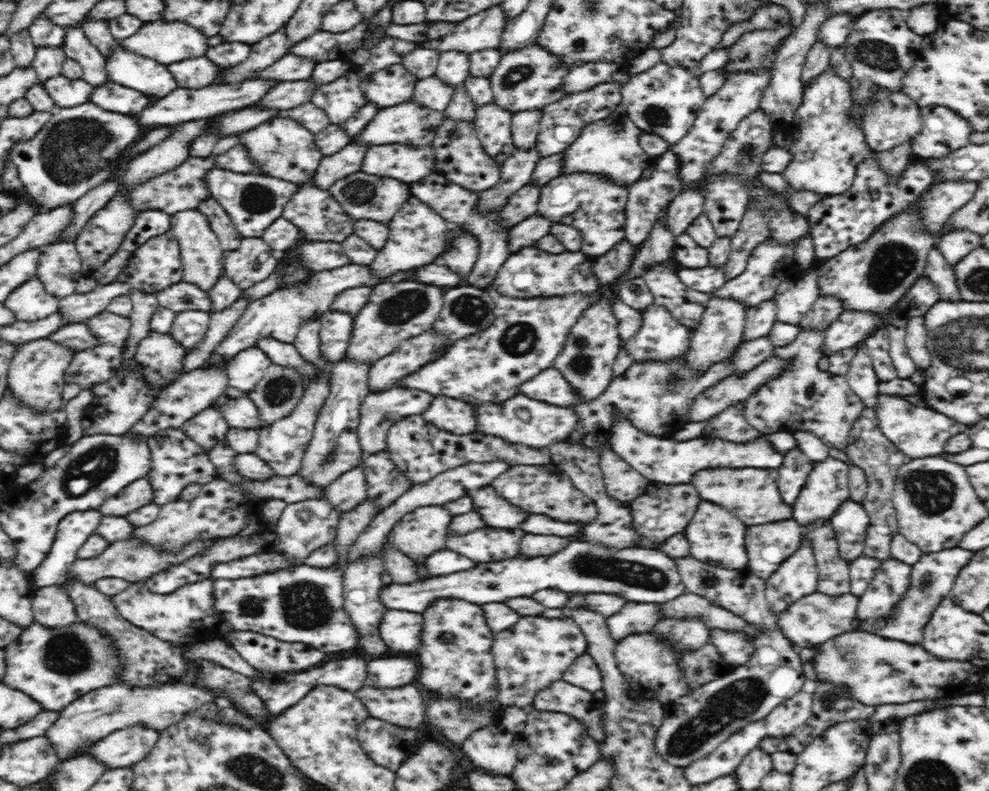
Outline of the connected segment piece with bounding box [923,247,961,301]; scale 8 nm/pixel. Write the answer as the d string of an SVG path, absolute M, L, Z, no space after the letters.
M937 247L928 252L923 276L928 277L936 285L940 295L939 300L959 301L961 299L953 265L946 261Z

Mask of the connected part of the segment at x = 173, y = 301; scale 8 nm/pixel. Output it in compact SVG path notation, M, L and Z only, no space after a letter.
M179 282L154 294L158 306L173 310L175 313L184 311L209 312L212 303L209 293L195 284Z

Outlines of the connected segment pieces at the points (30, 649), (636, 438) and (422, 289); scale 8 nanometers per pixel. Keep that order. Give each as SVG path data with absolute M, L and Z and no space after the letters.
M36 623L21 632L19 638L12 642L6 650L6 668L2 683L10 688L31 696L44 711L62 711L68 704L88 692L118 683L117 676L123 669L122 661L116 653L114 641L107 634L100 634L98 629L84 623L72 624L70 627L48 629Z
M618 415L611 422L609 432L611 449L621 456L632 468L635 468L650 482L658 481L662 484L688 484L692 476L702 468L742 468L742 466L758 466L758 468L778 468L783 462L784 454L780 454L770 446L766 435L758 436L750 442L726 442L719 438L695 438L684 442L676 442L673 438L660 438L647 435L634 427L628 418Z
M413 279L396 283L382 281L374 285L364 308L353 318L349 345L342 359L373 365L382 356L388 356L398 350L402 340L414 338L430 330L443 307L443 292L443 287L422 284Z

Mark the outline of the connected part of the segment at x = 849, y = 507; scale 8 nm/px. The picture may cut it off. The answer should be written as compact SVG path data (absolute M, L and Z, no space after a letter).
M845 500L834 511L830 525L836 533L840 557L850 564L856 557L863 554L863 542L869 526L869 518L863 503Z

